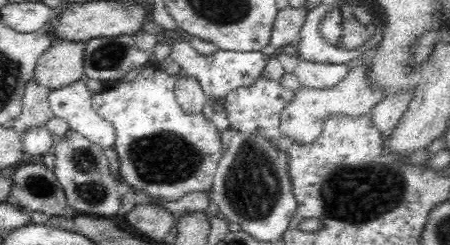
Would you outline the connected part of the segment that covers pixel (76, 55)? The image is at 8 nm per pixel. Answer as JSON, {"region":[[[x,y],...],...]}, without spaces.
{"region":[[[58,39],[36,62],[34,77],[49,90],[73,84],[85,77],[83,56],[86,41]]]}

